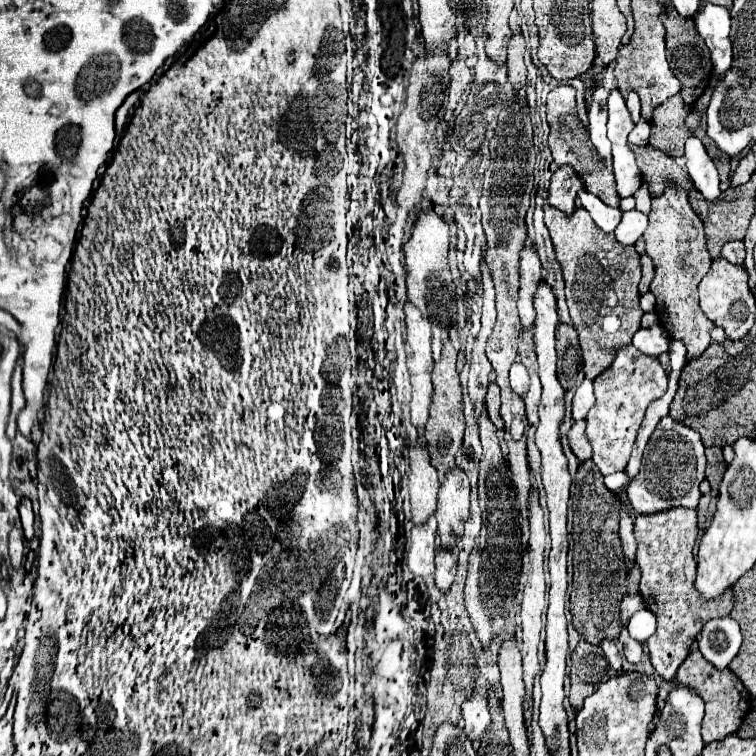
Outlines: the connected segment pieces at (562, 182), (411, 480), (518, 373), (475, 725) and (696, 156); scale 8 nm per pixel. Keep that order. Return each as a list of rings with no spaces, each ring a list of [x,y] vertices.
[[[560,166],[554,172],[548,188],[548,204],[554,206],[556,210],[562,210],[564,214],[572,214],[572,210],[576,208],[574,200],[580,188],[582,188],[582,182],[578,174],[574,174],[570,166]]]
[[[420,444],[410,446],[410,474],[408,474],[408,490],[412,504],[412,522],[426,522],[436,510],[438,496],[438,474],[430,464],[428,450]]]
[[[520,362],[512,364],[510,368],[510,386],[518,396],[524,396],[528,392],[528,372]]]
[[[474,692],[472,696],[466,698],[462,704],[462,716],[464,716],[464,732],[468,734],[470,740],[482,738],[488,724],[490,724],[490,712],[488,712],[488,700],[484,694]]]
[[[690,136],[686,140],[686,168],[690,174],[690,180],[694,184],[694,188],[706,198],[706,200],[714,200],[720,196],[720,188],[718,188],[718,170],[714,166],[714,162],[710,160],[710,156],[704,150],[704,144],[696,138]]]

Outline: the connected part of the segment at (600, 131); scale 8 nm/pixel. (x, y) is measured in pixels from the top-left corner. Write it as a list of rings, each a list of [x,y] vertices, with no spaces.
[[[596,84],[592,100],[588,104],[588,120],[590,120],[588,130],[590,130],[590,140],[596,146],[598,154],[602,154],[604,162],[610,166],[612,154],[610,154],[610,140],[606,136],[606,120],[608,120],[606,102],[608,102],[608,92],[600,84]]]

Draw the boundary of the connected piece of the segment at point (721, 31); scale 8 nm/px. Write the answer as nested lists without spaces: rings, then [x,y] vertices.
[[[704,2],[704,6],[694,14],[694,24],[696,24],[696,32],[704,38],[710,54],[712,54],[712,64],[718,76],[722,76],[730,64],[732,64],[732,42],[730,42],[730,10],[724,6],[716,6],[710,2]]]

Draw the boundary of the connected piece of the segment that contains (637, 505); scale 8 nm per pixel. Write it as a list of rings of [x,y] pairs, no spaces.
[[[666,416],[658,422],[656,430],[652,432],[646,444],[638,476],[626,488],[628,500],[638,514],[654,514],[674,506],[696,508],[702,496],[698,484],[704,480],[704,468],[706,468],[706,456],[700,434],[684,426],[682,422],[676,422],[670,416]]]

